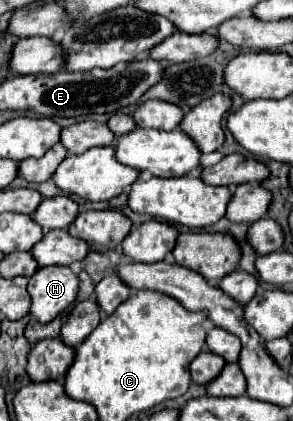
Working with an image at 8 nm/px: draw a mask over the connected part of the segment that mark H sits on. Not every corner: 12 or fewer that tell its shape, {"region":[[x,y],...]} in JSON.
{"region":[[40,267],[28,281],[30,315],[52,321],[76,301],[70,267]]}

